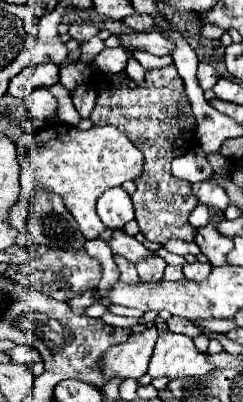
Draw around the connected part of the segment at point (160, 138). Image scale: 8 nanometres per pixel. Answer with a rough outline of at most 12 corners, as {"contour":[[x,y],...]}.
{"contour":[[175,65],[95,75],[91,121],[145,157],[131,195],[145,239],[193,241],[191,183],[169,171],[195,147]]}

